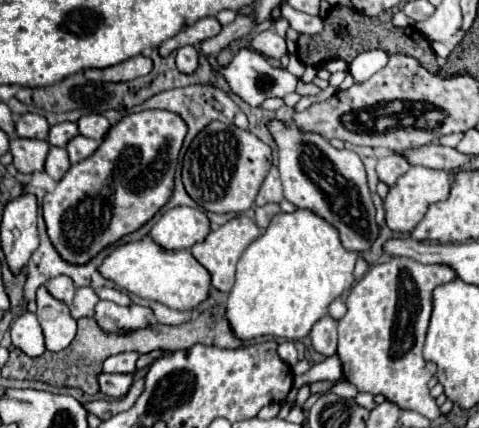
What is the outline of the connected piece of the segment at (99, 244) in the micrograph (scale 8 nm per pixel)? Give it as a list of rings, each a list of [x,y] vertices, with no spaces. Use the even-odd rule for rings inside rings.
[[[144,110],[132,116],[124,116],[120,122],[112,124],[104,136],[98,150],[86,160],[70,166],[64,178],[58,182],[56,190],[44,196],[42,216],[46,222],[52,246],[70,264],[88,264],[98,252],[118,242],[122,236],[142,228],[172,196],[174,192],[174,172],[178,164],[178,152],[182,140],[188,132],[182,116],[168,110]]]

